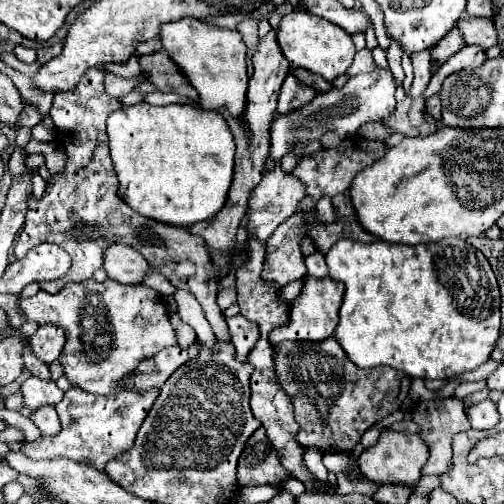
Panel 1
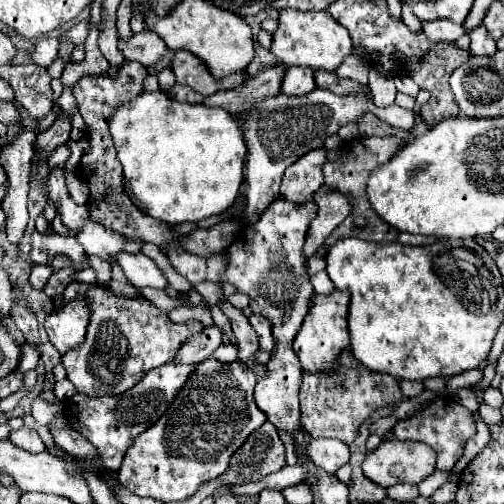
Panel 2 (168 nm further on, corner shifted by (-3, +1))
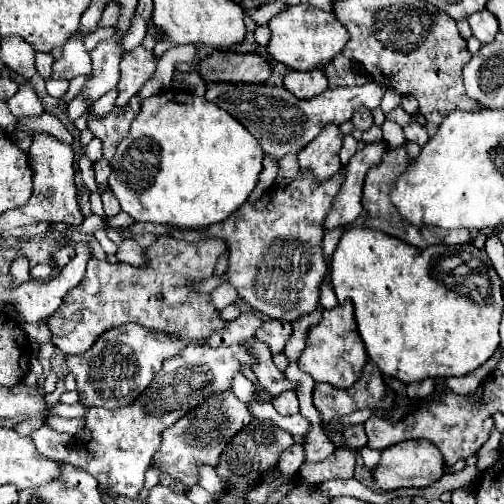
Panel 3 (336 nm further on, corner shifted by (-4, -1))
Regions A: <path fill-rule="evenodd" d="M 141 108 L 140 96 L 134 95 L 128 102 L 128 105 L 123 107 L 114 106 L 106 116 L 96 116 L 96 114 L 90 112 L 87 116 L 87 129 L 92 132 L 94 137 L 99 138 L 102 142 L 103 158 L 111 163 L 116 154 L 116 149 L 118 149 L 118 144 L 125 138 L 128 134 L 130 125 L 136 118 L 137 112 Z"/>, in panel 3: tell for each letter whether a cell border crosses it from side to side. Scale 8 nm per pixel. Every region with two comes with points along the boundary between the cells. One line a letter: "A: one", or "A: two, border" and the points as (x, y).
A: one

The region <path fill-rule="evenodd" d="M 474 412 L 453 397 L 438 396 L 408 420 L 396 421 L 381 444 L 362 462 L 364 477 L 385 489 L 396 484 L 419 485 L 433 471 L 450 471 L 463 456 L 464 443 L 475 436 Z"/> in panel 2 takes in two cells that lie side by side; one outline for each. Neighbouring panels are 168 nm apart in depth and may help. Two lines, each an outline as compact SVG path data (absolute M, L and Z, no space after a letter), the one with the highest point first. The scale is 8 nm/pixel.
M438 396L430 401L408 420L396 421L393 428L384 436L385 440L413 440L423 442L431 447L436 453L436 469L440 471L450 471L463 456L464 443L475 436L477 428L475 426L474 412L462 406L453 397Z
M382 439L381 444L373 452L368 452L362 462L364 477L385 489L404 483L419 485L427 476L433 474L434 470L436 470L434 450L423 442L413 440Z

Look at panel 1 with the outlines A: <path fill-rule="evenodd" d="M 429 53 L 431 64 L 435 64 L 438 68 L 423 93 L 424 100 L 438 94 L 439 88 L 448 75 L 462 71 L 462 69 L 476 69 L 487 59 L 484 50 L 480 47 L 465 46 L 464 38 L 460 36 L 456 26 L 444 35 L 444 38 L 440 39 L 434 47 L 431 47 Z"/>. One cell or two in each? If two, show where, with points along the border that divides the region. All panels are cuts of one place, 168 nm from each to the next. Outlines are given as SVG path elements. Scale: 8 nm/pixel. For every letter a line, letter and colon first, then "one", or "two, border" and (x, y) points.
A: two, border (464, 46), (451, 56), (438, 67)

